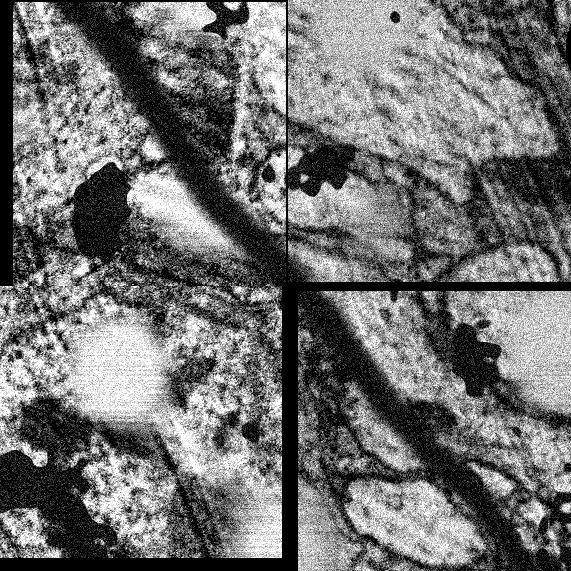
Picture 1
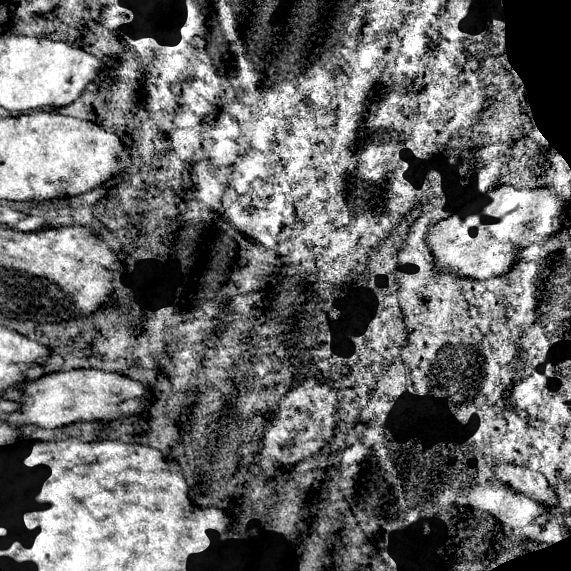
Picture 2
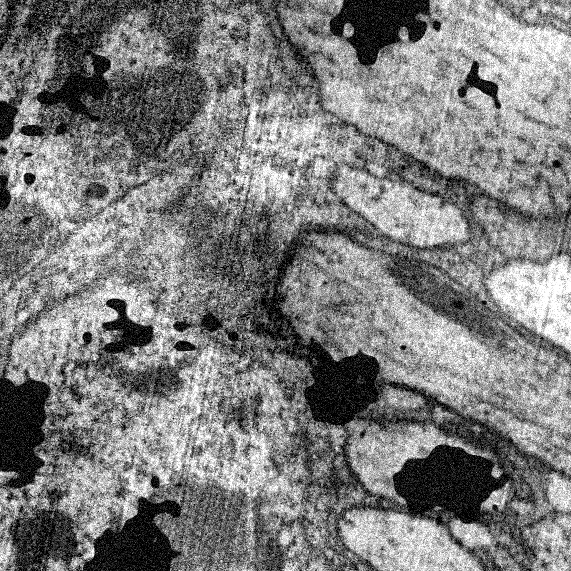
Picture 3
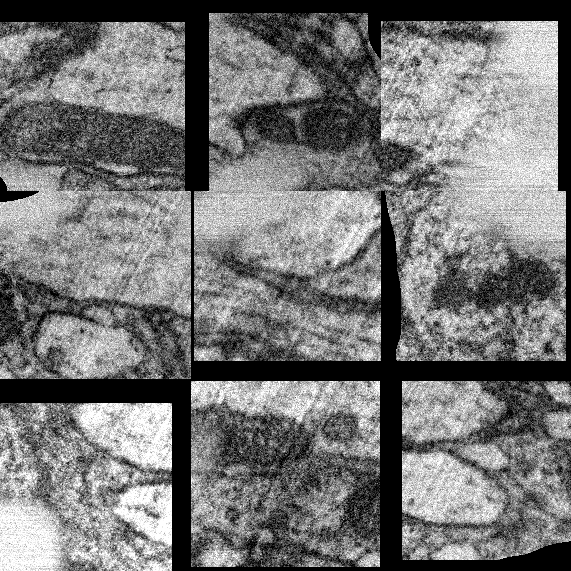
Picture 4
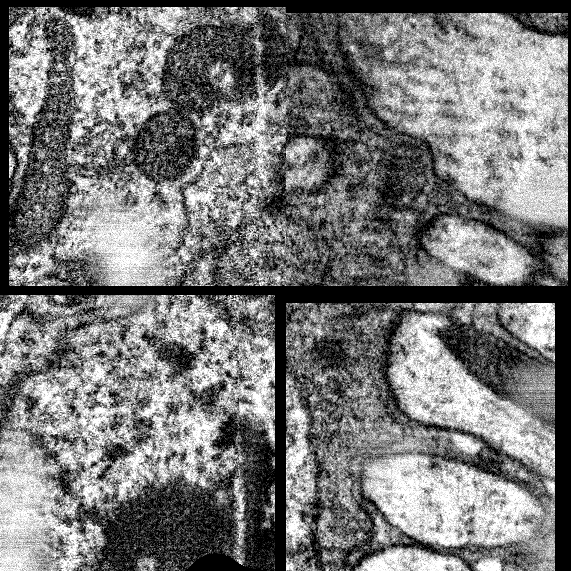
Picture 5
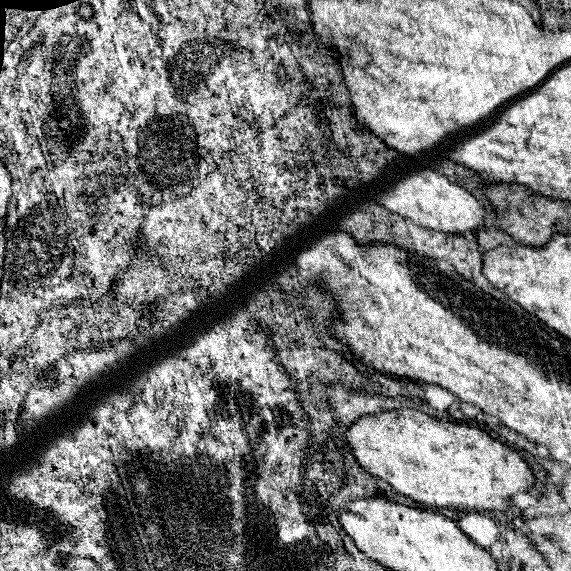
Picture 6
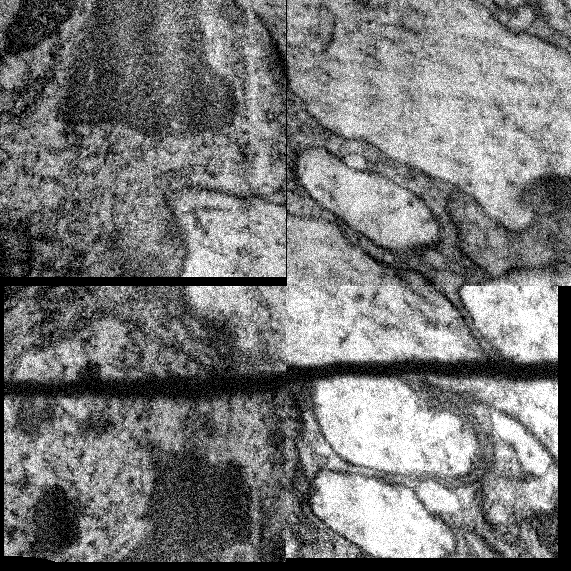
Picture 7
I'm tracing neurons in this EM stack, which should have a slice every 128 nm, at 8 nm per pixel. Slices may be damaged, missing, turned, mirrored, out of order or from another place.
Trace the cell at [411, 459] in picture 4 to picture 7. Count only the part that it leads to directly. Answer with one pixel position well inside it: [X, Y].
[389, 522]

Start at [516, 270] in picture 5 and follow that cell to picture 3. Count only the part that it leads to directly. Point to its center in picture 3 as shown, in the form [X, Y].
[413, 218]

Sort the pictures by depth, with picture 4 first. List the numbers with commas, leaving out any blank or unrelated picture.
4, 1, 7, 3, 6, 5, 2

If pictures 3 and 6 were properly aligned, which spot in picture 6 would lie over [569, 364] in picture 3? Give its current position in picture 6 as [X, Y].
[560, 350]

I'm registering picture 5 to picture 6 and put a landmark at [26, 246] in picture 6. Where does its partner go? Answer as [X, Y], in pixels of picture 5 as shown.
[19, 227]

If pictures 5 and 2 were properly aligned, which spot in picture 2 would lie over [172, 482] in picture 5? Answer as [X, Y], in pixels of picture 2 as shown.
[318, 74]

